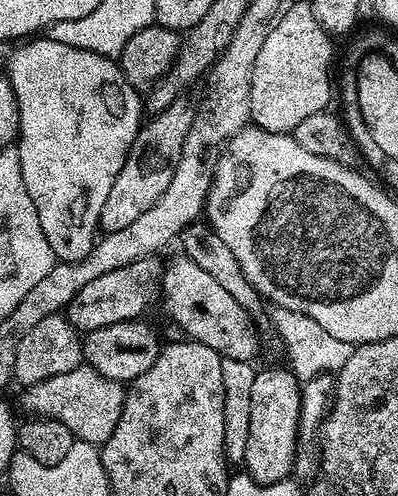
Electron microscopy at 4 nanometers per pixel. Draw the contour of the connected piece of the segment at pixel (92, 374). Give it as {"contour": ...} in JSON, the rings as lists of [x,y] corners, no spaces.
{"contour":[[[81,365],[77,369],[69,369],[69,373],[57,373],[57,377],[23,387],[21,393],[23,396],[19,403],[27,410],[28,416],[61,421],[61,425],[69,425],[76,440],[101,445],[110,437],[113,429],[117,429],[125,387],[97,373],[97,369]]]}

